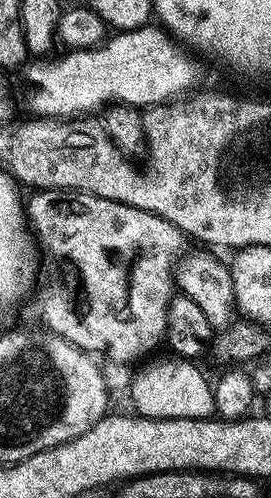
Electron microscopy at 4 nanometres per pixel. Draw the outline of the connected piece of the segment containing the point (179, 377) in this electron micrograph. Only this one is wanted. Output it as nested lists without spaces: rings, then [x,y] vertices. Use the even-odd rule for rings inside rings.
[[[176,355],[144,362],[131,383],[134,412],[148,419],[210,419],[216,414],[213,387],[196,362]]]

